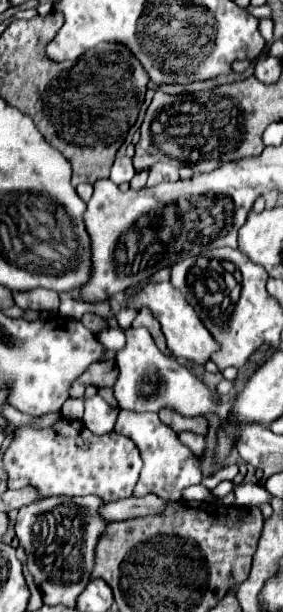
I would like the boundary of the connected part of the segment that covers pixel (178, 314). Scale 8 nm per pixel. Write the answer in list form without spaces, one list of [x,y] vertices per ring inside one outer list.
[[[151,283],[151,285],[139,289],[129,301],[125,301],[125,305],[135,307],[135,309],[149,307],[153,311],[153,315],[159,319],[159,323],[163,327],[163,333],[167,339],[167,349],[177,359],[187,359],[187,361],[193,361],[193,363],[205,367],[205,363],[211,359],[213,351],[217,351],[217,341],[213,339],[213,335],[209,335],[209,331],[205,329],[205,325],[193,311],[193,307],[189,307],[187,299],[171,283],[157,283],[157,285]]]

